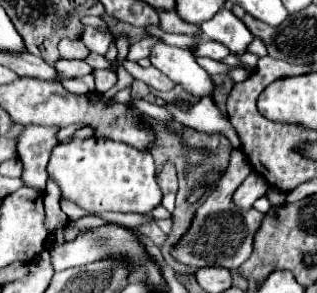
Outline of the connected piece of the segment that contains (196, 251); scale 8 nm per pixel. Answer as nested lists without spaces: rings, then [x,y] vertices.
[[[233,149],[229,167],[225,175],[219,179],[215,191],[195,211],[195,217],[187,233],[171,247],[171,255],[175,261],[187,267],[233,267],[235,269],[249,259],[253,251],[253,239],[255,239],[257,227],[261,227],[263,213],[255,209],[237,211],[237,205],[233,203],[233,191],[245,181],[249,173],[251,173],[249,161],[245,161],[245,155],[241,153],[241,149]]]

